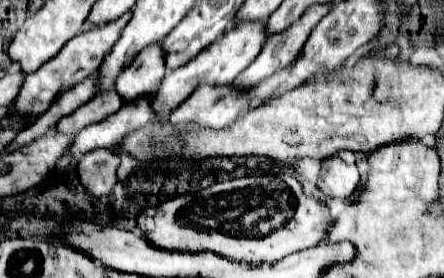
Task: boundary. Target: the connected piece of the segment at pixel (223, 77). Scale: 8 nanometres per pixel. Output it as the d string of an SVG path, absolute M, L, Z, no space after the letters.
M264 24L262 26L242 26L242 30L228 30L222 40L210 44L198 58L194 58L190 64L178 68L178 70L166 70L166 78L162 80L162 86L152 98L152 108L158 116L160 122L166 122L170 112L178 108L198 86L208 84L208 86L230 86L234 78L254 62L254 58L262 50L262 42L266 40L264 34Z

